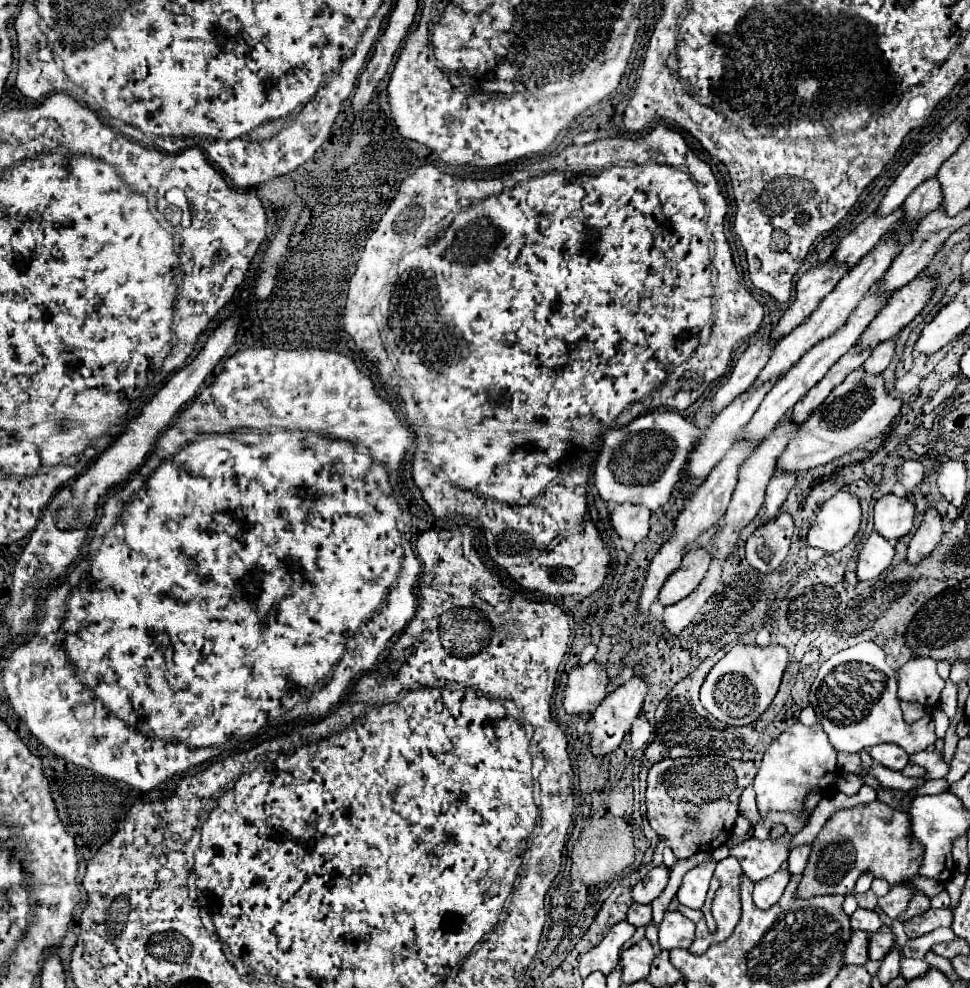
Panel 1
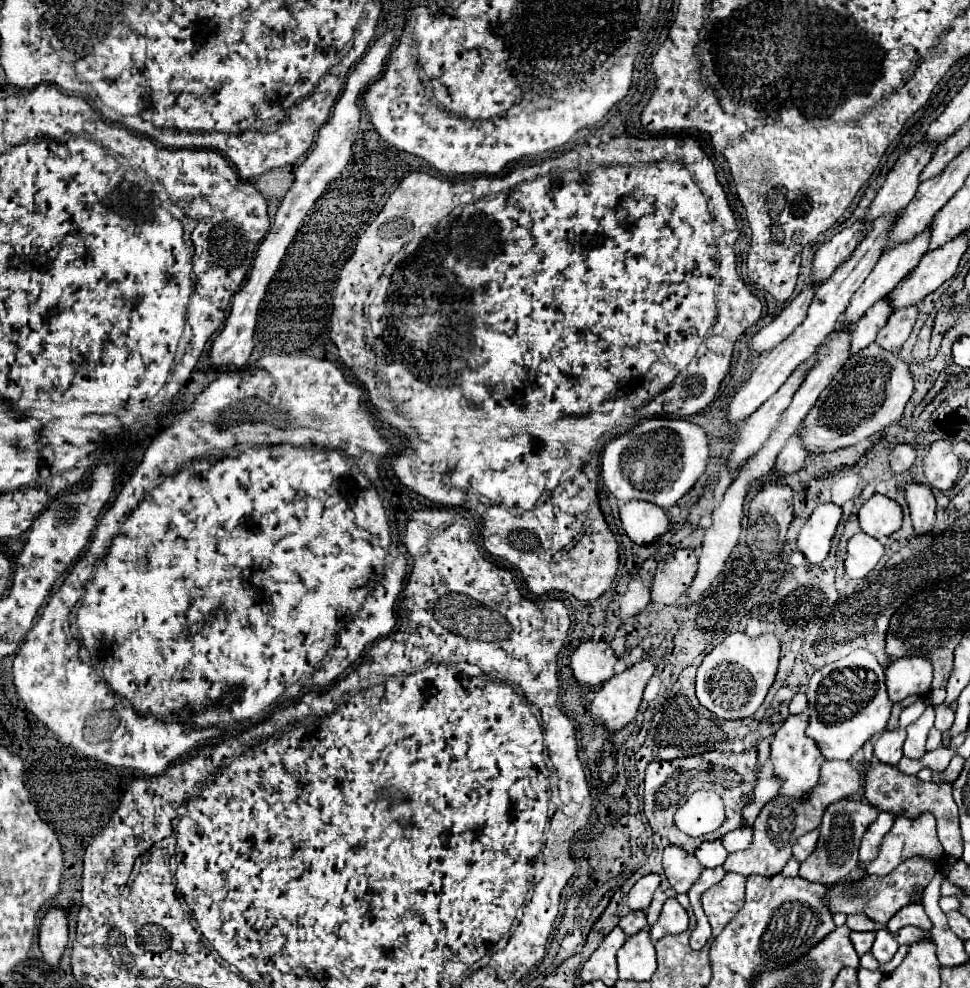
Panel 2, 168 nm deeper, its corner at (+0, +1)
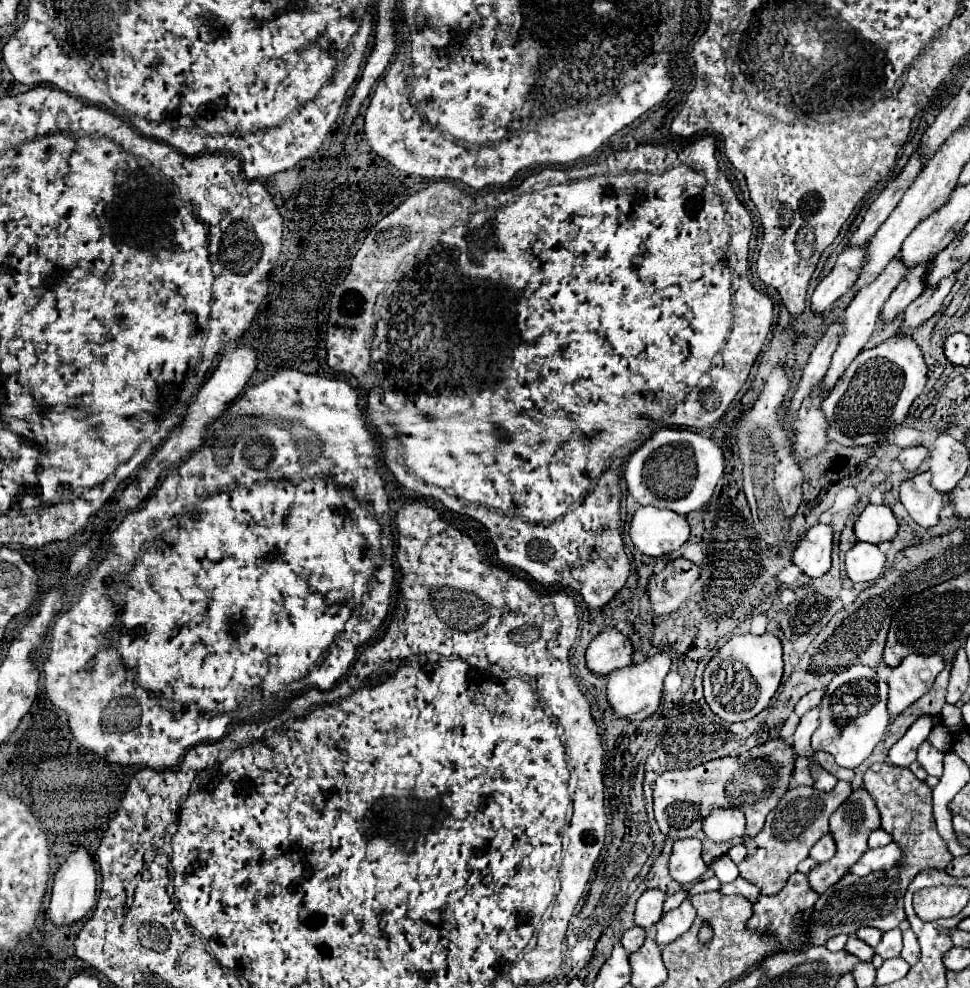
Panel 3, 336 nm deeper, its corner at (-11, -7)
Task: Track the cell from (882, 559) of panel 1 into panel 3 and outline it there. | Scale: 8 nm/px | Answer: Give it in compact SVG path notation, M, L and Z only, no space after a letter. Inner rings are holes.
M856 542L846 552L846 574L852 582L872 582L876 580L884 570L886 556L878 550L876 544L868 542Z

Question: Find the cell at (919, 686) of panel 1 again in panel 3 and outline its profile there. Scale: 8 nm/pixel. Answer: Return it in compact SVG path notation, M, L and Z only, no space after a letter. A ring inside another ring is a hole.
M908 654L900 666L892 668L888 678L888 712L900 714L920 696L924 696L944 666L946 660L940 654Z

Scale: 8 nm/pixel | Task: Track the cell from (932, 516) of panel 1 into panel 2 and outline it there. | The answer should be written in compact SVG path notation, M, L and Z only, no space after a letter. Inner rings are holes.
M907 484L905 494L907 494L907 502L909 502L915 536L921 538L925 534L931 534L933 524L935 524L935 510L937 510L931 488L927 488L923 484Z

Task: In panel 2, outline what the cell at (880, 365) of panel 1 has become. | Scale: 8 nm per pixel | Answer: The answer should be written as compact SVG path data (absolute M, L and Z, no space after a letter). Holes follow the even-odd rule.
M917 306L895 310L889 316L889 322L879 330L875 340L877 346L881 346L887 352L897 352L903 346L903 342L909 338L915 318L917 318Z

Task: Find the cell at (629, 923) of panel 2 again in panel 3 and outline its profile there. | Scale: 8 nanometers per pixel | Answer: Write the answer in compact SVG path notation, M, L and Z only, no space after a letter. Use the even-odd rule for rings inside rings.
M634 926L634 928L630 928L630 930L622 936L620 944L622 944L624 950L630 954L630 952L634 952L634 950L638 950L638 948L642 946L644 938L646 938L646 930L640 928L640 926Z

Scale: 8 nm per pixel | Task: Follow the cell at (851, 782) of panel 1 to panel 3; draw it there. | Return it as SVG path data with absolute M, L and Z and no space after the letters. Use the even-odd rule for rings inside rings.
M838 782L832 792L820 792L810 786L794 786L790 788L778 806L766 816L764 828L756 836L744 836L744 846L748 850L746 858L738 864L740 876L758 886L762 894L772 896L784 888L788 878L796 872L798 862L808 858L810 848L828 832L828 818L832 812L850 796L850 782Z

